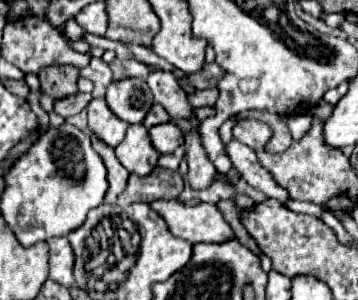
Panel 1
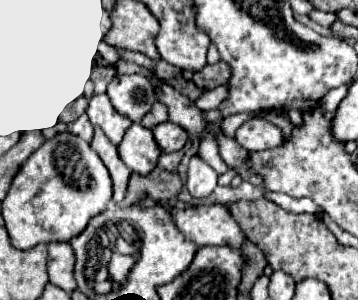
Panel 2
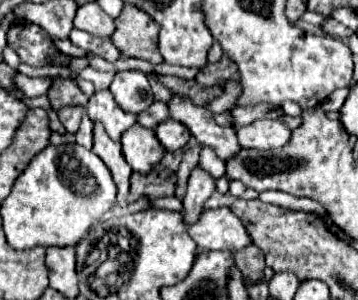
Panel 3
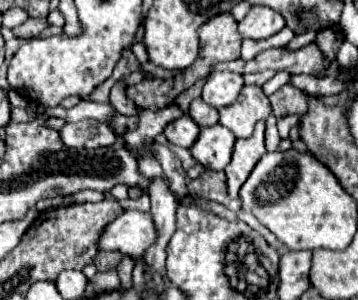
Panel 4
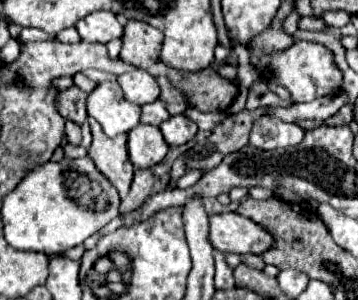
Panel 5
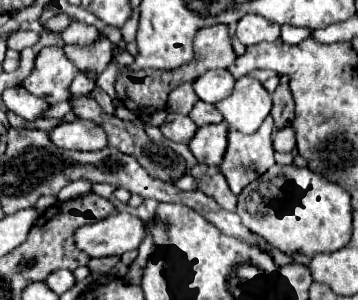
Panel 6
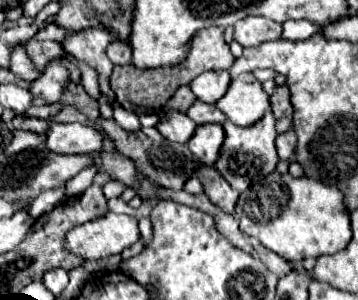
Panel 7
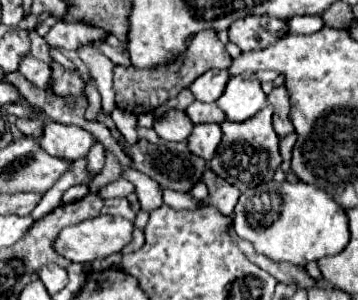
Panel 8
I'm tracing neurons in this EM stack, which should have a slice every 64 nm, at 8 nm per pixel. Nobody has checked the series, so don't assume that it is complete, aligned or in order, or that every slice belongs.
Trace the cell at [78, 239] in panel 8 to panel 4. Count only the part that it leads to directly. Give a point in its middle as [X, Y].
[133, 232]

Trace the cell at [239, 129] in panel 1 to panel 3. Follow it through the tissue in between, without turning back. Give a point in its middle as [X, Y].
[263, 135]

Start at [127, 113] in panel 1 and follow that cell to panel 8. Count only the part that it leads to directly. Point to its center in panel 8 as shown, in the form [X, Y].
[207, 88]

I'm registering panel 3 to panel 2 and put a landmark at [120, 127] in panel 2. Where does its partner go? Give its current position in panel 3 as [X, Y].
[120, 127]

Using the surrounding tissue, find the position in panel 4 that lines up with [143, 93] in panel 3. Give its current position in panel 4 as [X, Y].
[214, 93]

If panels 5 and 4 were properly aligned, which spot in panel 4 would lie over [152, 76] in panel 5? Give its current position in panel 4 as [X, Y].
[205, 76]

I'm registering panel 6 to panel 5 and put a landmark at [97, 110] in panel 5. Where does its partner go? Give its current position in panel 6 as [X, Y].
[260, 110]

